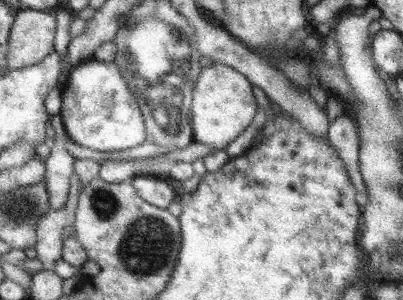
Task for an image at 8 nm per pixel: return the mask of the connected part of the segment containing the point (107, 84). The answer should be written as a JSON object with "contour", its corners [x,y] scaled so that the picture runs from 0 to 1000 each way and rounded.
{"contour":[[[228,183],[221,197],[206,197],[161,253],[149,307],[151,363],[144,380],[151,387],[164,450],[186,480],[246,507],[290,507],[290,500],[315,500],[365,470],[357,403],[347,380],[350,357],[320,307],[305,240],[280,207],[246,207]]]}

